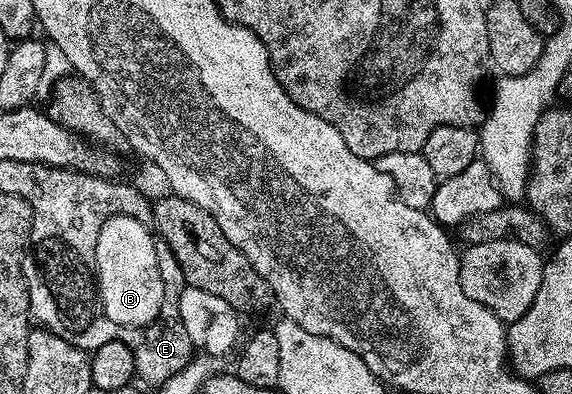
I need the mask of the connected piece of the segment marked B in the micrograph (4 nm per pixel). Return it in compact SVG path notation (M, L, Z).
M115 215L111 224L107 222L97 250L107 312L111 318L126 322L130 329L142 329L150 325L162 315L167 302L164 280L159 270L156 239L146 226L142 219Z

